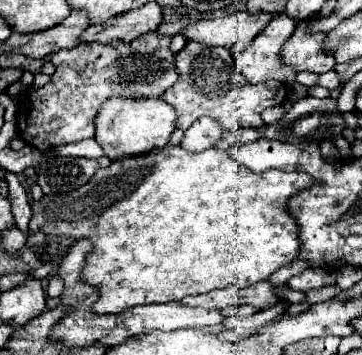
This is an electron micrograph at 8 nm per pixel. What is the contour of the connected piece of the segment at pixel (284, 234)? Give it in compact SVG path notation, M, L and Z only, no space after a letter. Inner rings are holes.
M166 145L164 149L150 151L146 155L136 155L136 157L126 157L126 159L114 161L110 167L96 171L92 175L92 179L86 185L82 185L80 189L68 191L64 195L44 195L40 201L34 201L30 231L34 231L34 233L42 231L46 235L66 235L66 237L74 237L74 239L82 239L82 237L92 239L94 251L88 255L86 267L82 271L82 281L100 289L100 299L94 303L92 311L94 313L120 313L120 311L124 311L128 307L136 307L136 305L180 301L188 295L200 295L200 293L208 293L212 289L224 289L230 285L250 287L260 281L266 281L274 271L278 271L280 267L298 259L300 247L302 247L300 227L288 209L288 201L298 191L304 191L314 185L320 185L320 181L310 177L308 173L286 173L280 169L272 169L272 171L264 171L264 173L248 171L244 165L238 165L238 161L232 159L232 155L228 155L228 151L218 149L218 147L210 147L206 151L192 153L192 151L186 151L182 145Z

